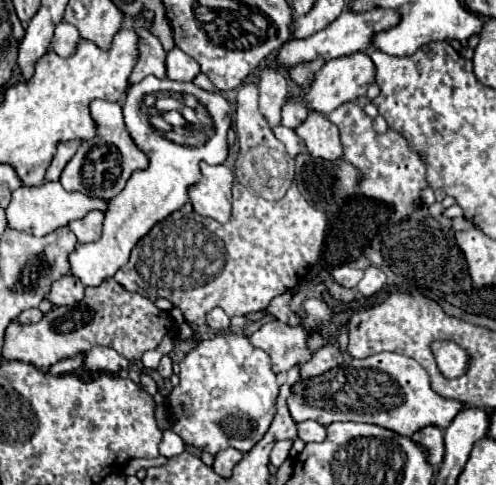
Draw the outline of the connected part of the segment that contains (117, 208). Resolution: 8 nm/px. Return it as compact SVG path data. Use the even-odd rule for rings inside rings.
M149 75L143 81L139 81L139 83L129 87L127 99L125 99L125 105L123 105L125 127L127 127L129 135L133 137L135 145L149 157L149 165L143 171L133 173L129 177L129 181L127 181L125 189L109 201L107 211L105 211L105 225L103 225L101 239L95 241L95 243L79 245L69 255L71 273L75 277L79 277L83 281L83 285L99 285L103 279L113 277L115 271L127 263L129 253L137 245L137 241L141 237L145 237L155 223L159 223L165 217L169 217L171 213L179 211L189 201L189 187L197 185L197 181L201 179L201 171L199 171L199 163L201 161L207 161L209 165L225 163L225 159L229 155L227 131L231 127L231 115L229 115L231 107L219 93L215 93L213 97L215 97L215 103L209 103L209 101L205 101L207 99L205 91L197 91L195 87L191 89L191 87L187 87L187 83L177 83L177 81L171 81L171 79L157 79L153 75ZM159 91L191 93L197 99L201 99L201 103L207 107L207 111L209 111L209 115L213 119L213 127L219 129L219 125L225 125L223 137L221 137L221 131L215 131L203 145L189 147L189 145L173 143L173 141L165 139L159 131L149 129L153 125L149 123L149 115L145 115L141 111L141 103L143 103L145 95L159 93Z

